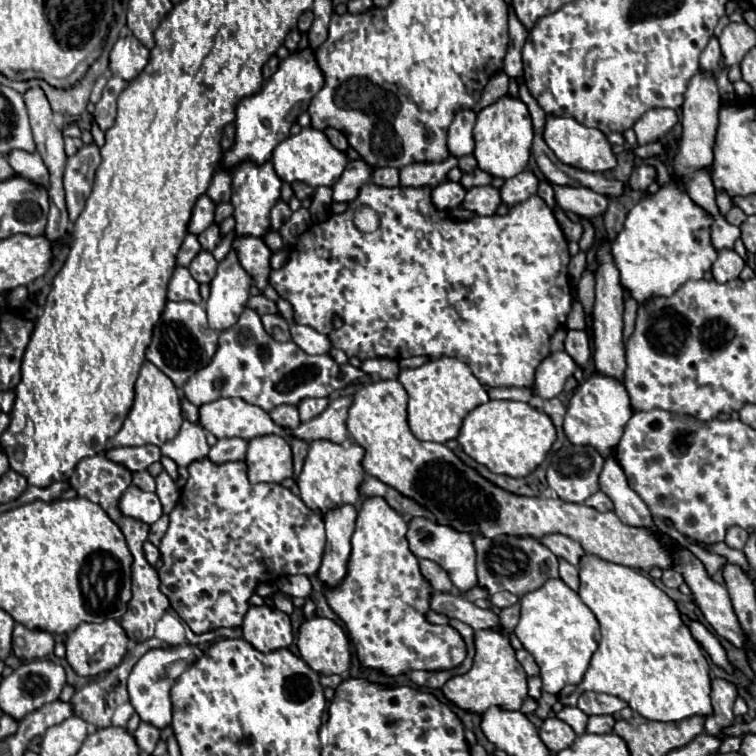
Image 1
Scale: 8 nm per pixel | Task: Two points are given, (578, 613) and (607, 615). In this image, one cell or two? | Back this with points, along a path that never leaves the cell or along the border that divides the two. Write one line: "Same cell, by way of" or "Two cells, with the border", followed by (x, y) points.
Two cells, with the border (576, 685), (581, 683), (600, 642), (599, 621), (596, 619), (595, 614), (591, 612), (591, 609), (581, 600), (578, 591)

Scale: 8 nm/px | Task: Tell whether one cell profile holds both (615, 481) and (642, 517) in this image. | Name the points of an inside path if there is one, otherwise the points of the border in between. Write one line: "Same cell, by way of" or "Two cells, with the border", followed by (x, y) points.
Same cell, by way of (643, 514)

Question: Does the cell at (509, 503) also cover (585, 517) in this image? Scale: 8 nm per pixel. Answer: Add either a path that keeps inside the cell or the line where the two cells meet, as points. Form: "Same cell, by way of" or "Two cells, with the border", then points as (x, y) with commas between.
Same cell, by way of (534, 525)

